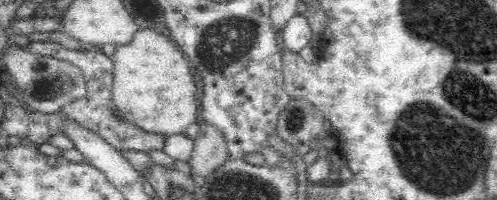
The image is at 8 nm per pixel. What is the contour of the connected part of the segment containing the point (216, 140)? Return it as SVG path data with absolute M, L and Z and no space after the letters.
M200 120L199 132L195 138L195 147L189 166L192 172L206 175L224 164L229 156L226 135L220 126Z

